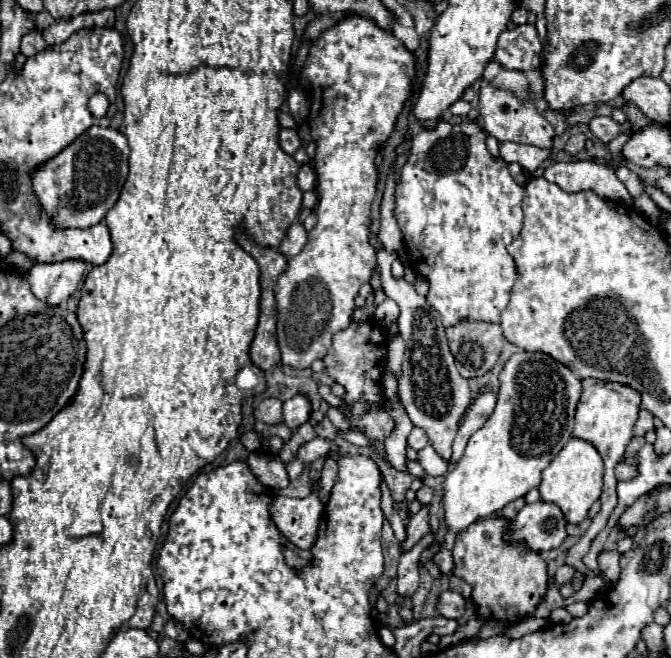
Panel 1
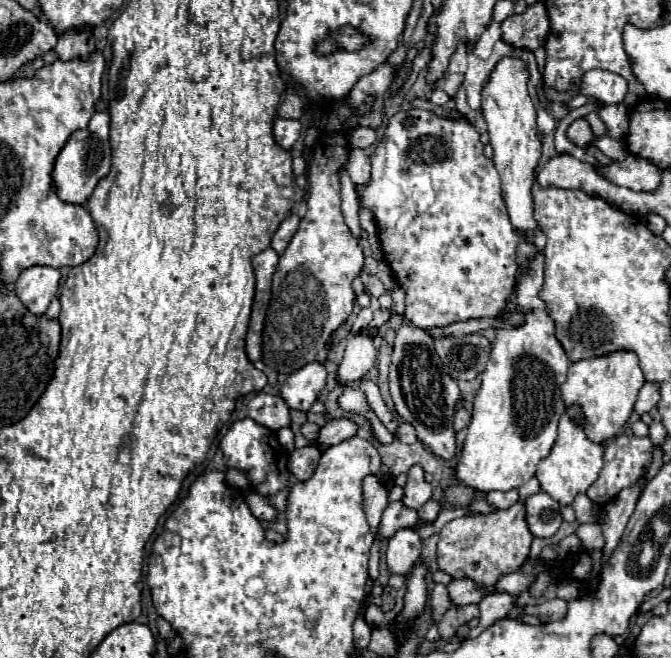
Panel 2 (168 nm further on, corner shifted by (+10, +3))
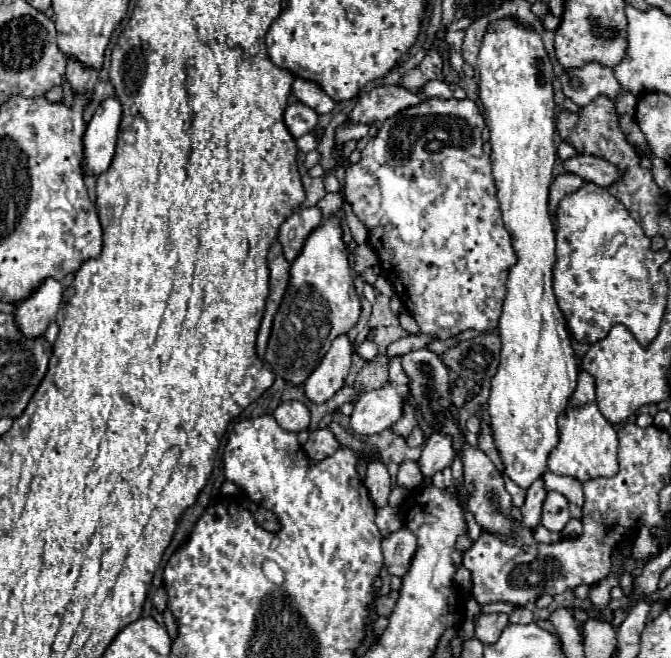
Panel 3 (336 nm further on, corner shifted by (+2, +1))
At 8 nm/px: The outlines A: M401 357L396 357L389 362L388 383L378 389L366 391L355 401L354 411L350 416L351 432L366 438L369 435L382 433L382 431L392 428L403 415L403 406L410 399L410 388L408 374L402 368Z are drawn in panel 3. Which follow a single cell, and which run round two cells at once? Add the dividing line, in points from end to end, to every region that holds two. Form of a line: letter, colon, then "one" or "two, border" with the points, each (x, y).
A: one

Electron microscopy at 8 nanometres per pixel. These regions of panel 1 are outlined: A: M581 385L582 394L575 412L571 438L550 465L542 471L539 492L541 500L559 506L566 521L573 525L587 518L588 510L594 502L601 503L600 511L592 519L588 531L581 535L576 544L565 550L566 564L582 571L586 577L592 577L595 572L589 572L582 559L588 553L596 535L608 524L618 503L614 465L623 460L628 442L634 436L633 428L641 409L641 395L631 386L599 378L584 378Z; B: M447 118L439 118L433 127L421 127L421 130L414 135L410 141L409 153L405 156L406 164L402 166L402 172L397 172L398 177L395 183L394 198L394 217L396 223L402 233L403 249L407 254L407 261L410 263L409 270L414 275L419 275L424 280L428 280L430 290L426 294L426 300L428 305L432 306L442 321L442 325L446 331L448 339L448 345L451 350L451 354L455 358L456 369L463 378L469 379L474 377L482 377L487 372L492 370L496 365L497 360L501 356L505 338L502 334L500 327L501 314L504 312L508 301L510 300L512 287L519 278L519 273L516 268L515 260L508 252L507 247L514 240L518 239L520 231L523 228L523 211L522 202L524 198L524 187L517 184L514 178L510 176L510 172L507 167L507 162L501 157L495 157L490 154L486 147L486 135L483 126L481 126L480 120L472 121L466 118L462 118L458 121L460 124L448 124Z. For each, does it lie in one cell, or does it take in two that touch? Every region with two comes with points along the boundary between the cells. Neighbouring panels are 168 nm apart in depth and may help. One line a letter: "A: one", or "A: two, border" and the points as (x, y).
A: two, border (571, 437), (581, 437), (588, 441), (601, 458), (604, 471), (599, 500)
B: two, border (498, 323), (482, 320), (462, 320), (445, 329)

